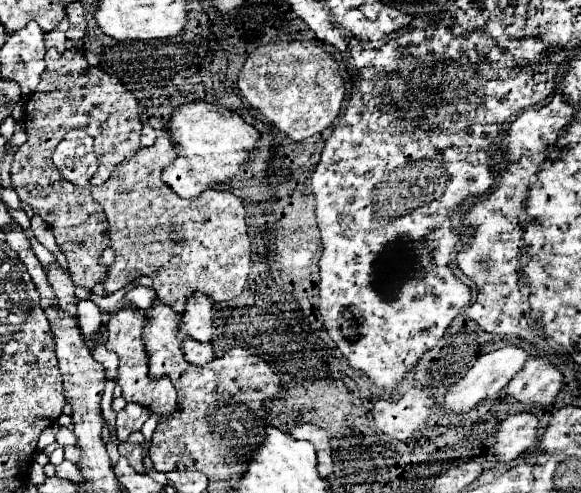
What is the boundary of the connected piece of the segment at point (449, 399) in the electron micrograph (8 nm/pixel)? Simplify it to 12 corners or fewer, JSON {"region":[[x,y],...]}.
{"region":[[506,345],[478,357],[442,411],[466,413],[500,393],[530,355]]}

